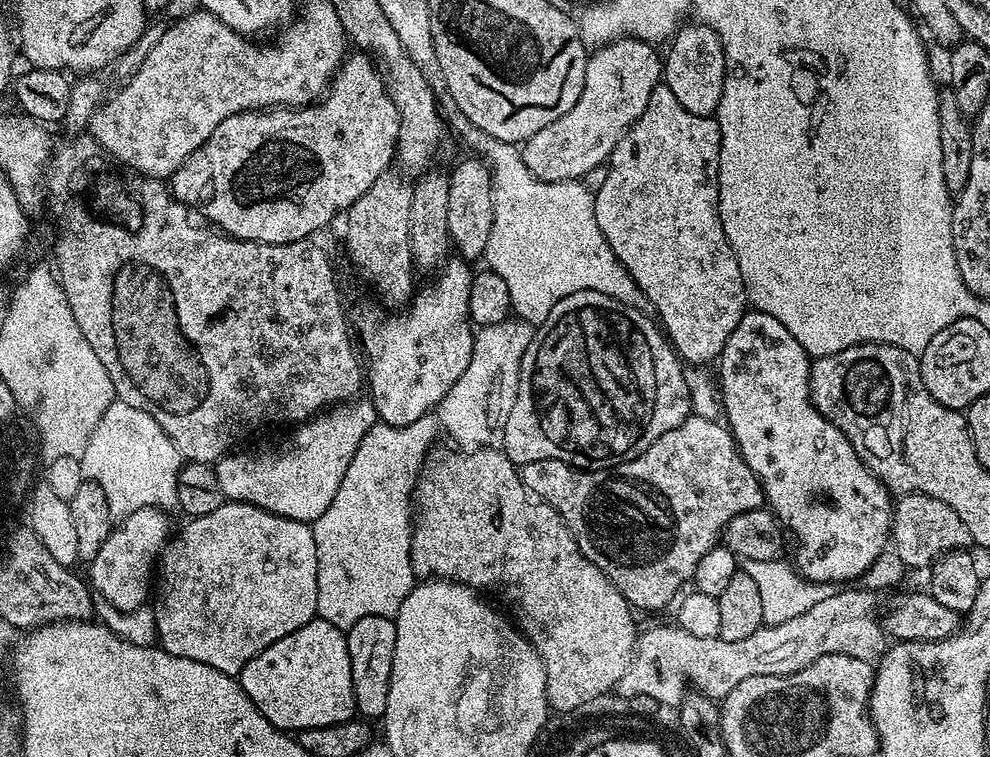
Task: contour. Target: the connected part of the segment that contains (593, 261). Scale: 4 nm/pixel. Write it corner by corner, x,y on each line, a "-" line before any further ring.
455,99
442,102
439,106
449,129
454,129
459,138
472,148
471,153
487,165
491,174
494,220
491,222
490,235
487,238
484,262
487,262
485,265
489,271
498,274
506,284
507,290
510,291
513,313
519,319
527,321
530,325
539,326
558,301
582,290
606,294
607,297
645,314
651,311
649,299
642,293
641,287
634,282
610,250
594,213
596,195
583,181
563,180
562,183
547,183
545,180
534,179
521,160
517,145
503,143
484,130
479,130
478,126
459,109

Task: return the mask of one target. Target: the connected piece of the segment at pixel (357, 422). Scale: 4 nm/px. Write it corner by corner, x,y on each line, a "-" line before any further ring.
353,398
345,403
335,405
323,414
317,415
315,418
305,420
303,424
295,429
296,432
292,436
292,441
289,444
284,444
281,448
276,448
273,452
240,452
244,450
236,450
231,454
220,457
216,461
214,467
216,469
216,477
218,478
218,486
222,486
225,497
229,501
239,502
241,504
253,504
262,510
272,512
275,516
285,516
291,520
303,520
311,522
319,518
322,514
326,514
326,506
330,506
330,502
334,502
334,494
338,494
338,486
342,486
342,478
346,475
346,466
350,466
350,462
354,458
354,450
358,450
358,446
362,442
362,438
374,427
378,422
376,407
372,405
371,399
368,398

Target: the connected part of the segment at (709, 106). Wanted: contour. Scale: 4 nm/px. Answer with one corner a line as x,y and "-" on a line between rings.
688,22
667,45
668,56
662,60
662,82
690,114
712,116
722,98
724,85
724,47
718,34
699,22

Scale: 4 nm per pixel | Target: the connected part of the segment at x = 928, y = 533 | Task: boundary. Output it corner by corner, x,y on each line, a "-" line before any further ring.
910,492
901,495
895,501
890,540
908,570
914,568
928,570
946,553
967,549
972,544
972,535
970,530
966,530
966,522
962,522
962,518
958,518
958,514
954,514
954,510
946,506
946,502
938,502
938,498
930,498
921,492

